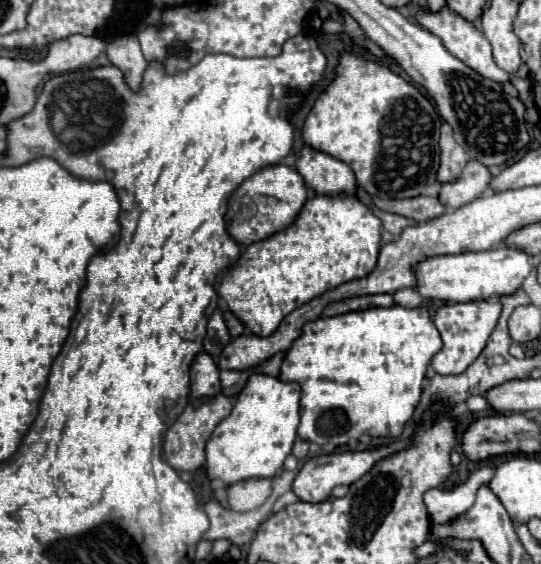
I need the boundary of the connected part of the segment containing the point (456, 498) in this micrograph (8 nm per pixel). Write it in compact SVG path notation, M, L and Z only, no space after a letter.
M494 462L478 468L468 476L468 480L454 490L446 492L442 488L430 488L424 492L424 504L428 510L428 516L436 524L448 524L454 516L464 514L472 502L476 500L476 490L484 484L490 482L496 472Z

